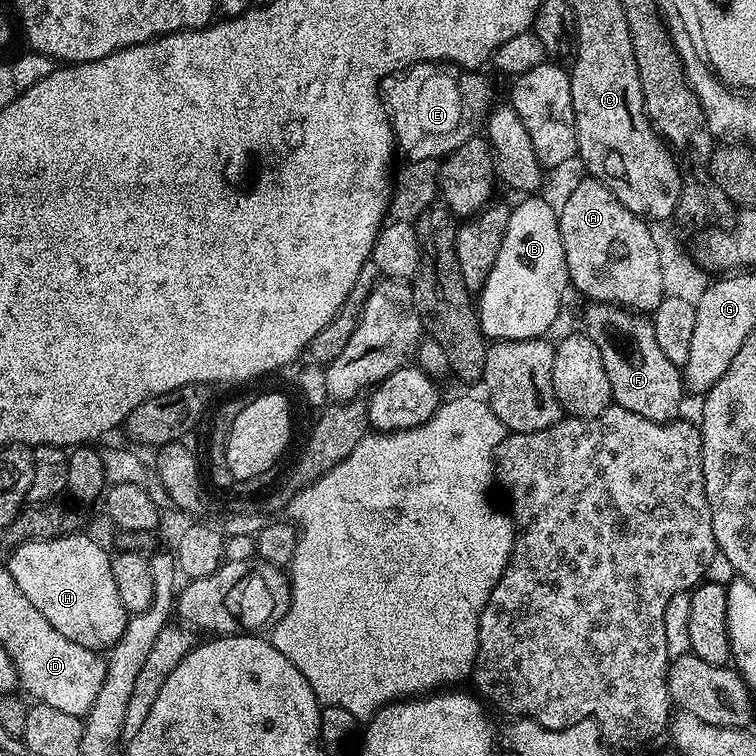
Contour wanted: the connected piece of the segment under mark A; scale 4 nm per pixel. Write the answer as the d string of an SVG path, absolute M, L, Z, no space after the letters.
M583 178L568 192L564 205L559 205L560 233L562 234L562 250L566 254L566 270L573 289L577 288L589 301L597 304L619 304L622 308L630 308L634 312L650 314L664 301L662 284L661 259L658 249L651 238L649 221L636 216L601 180Z

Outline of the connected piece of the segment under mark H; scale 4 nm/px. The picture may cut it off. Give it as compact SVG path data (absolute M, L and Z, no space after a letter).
M85 534L59 536L53 540L31 540L25 544L17 544L6 561L8 573L14 578L18 590L30 598L30 603L58 630L58 634L66 634L70 642L78 642L87 648L97 650L111 649L113 644L122 638L122 630L126 630L129 612L122 606L122 598L118 598L118 589L114 587L112 573L112 556L96 540Z

